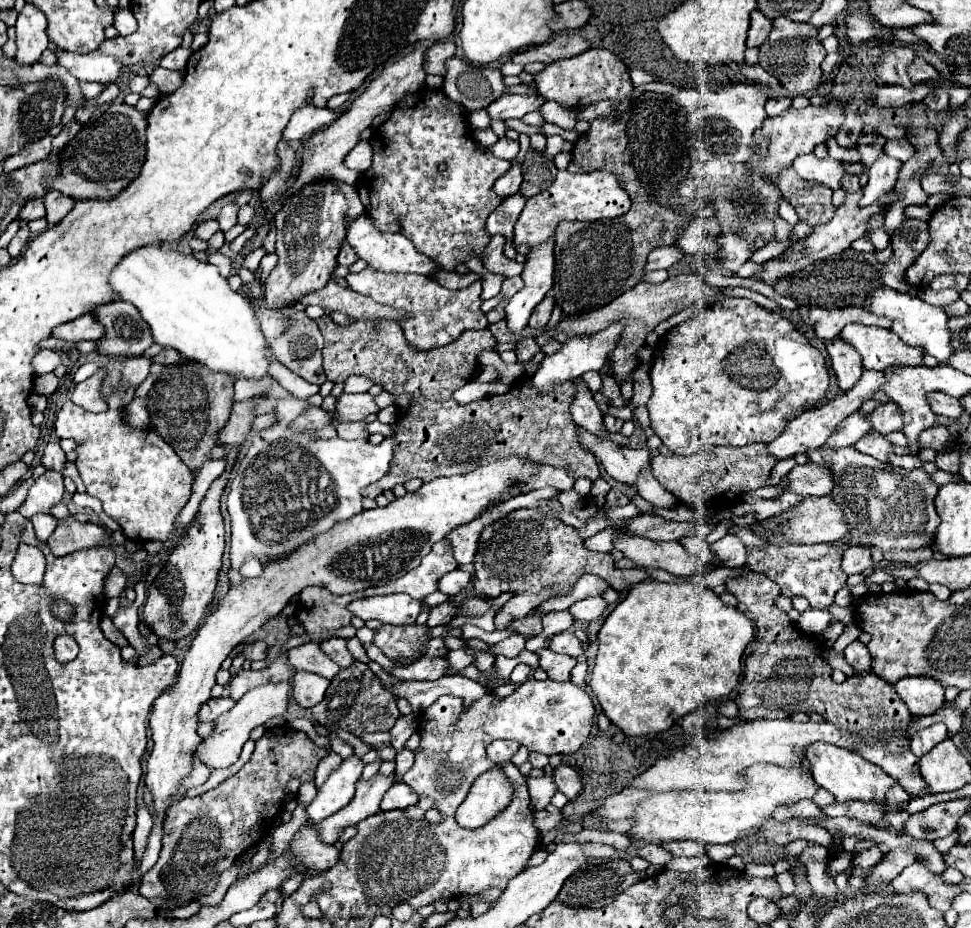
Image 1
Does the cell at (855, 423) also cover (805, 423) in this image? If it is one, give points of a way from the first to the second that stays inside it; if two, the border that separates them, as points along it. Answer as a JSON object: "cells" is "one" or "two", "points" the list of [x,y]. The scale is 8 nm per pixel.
{"cells":"two","points":[[823,447],[823,443],[826,443],[826,440],[836,431],[836,426],[850,416],[850,414],[858,411]]}

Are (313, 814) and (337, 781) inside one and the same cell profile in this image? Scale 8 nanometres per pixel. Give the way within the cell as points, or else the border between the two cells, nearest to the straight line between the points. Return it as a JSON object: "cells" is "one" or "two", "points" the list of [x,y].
{"cells":"one","points":[[325,798]]}

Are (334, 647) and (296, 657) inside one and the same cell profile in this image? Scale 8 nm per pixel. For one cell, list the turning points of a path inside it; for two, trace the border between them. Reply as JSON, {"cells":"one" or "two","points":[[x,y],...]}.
{"cells":"two","points":[[319,643],[322,652],[324,652],[324,654],[327,654],[336,664],[338,664],[338,666],[340,666],[341,669]]}

